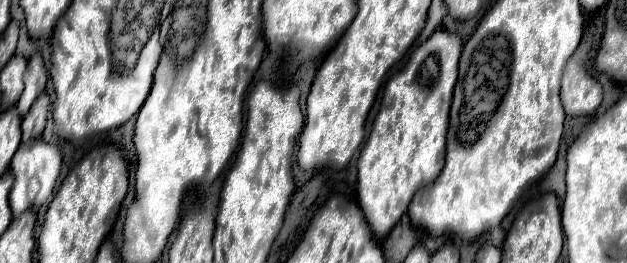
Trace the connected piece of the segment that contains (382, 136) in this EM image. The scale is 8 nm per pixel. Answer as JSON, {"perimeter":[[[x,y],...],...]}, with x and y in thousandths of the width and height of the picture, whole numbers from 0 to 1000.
{"perimeter":[[[694,114],[687,144],[656,205],[649,251],[614,327],[614,441],[598,471],[569,608],[573,776],[592,875],[608,913],[649,806],[659,738],[671,707],[694,692],[710,631],[710,517],[735,190],[738,152],[732,137],[713,114]]]}

